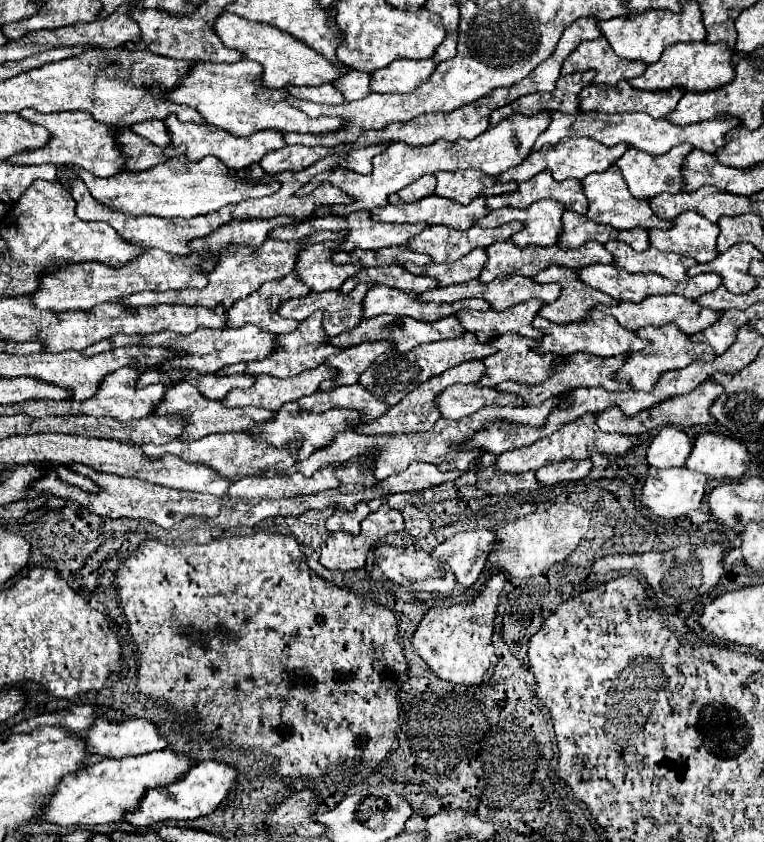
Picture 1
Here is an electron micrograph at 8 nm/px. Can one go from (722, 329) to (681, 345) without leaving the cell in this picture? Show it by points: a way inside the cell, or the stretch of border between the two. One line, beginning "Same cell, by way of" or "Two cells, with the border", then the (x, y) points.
Two cells, with the border (690, 336), (690, 339), (692, 341), (709, 345), (710, 349), (713, 349), (713, 352), (716, 354), (716, 356)

